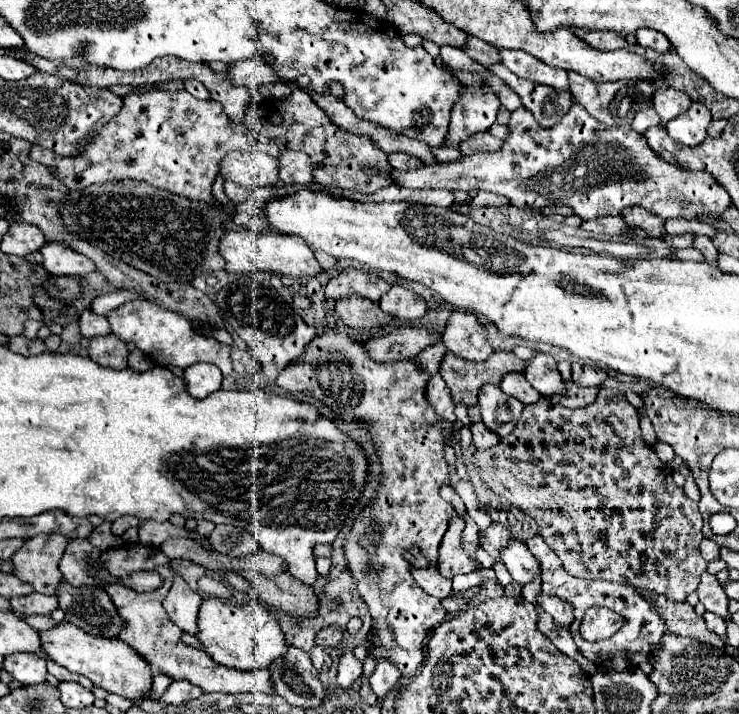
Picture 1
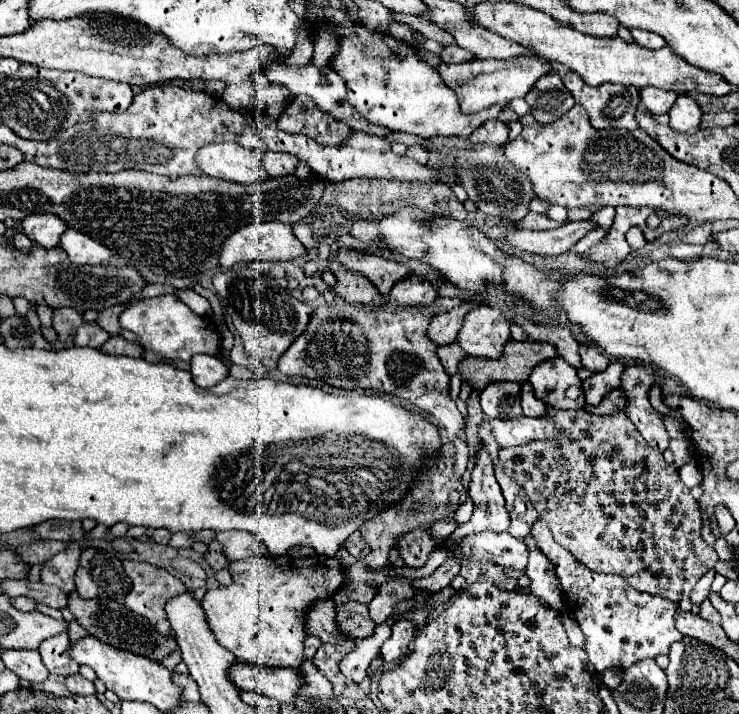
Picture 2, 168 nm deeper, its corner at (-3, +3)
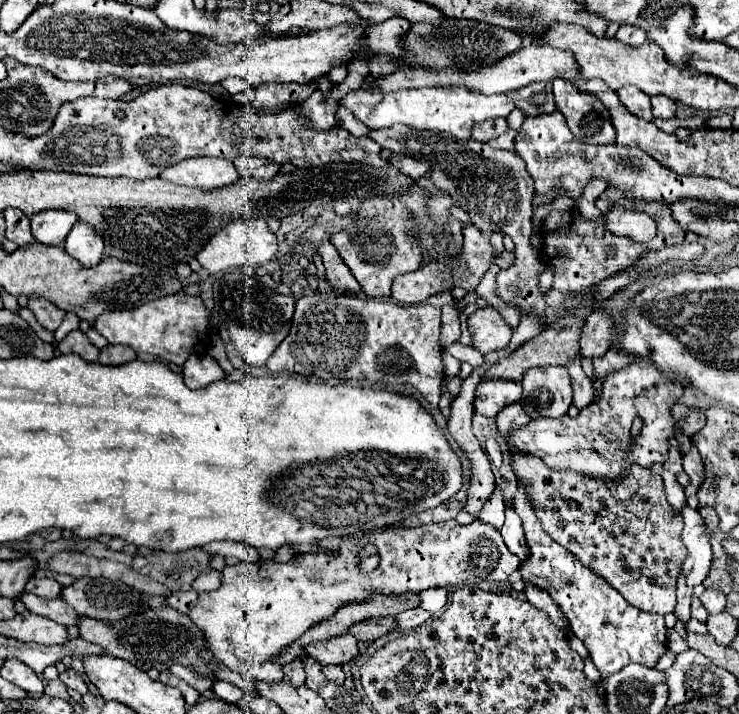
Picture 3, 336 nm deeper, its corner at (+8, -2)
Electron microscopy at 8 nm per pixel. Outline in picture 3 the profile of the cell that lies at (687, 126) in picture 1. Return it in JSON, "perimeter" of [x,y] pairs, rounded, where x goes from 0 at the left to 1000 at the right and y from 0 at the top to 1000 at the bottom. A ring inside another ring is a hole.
{"perimeter":[[[884,134],[881,137],[881,157],[884,165],[911,165],[913,162],[913,143],[903,134]]]}

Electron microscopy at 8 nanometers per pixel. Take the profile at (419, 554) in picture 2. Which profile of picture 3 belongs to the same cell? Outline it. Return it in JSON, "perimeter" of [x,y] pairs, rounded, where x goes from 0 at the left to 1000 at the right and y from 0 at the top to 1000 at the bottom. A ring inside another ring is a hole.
{"perimeter":[[[602,728],[602,731],[586,731],[586,734],[562,737],[562,739],[524,739],[524,742],[507,742],[507,745],[502,745],[497,754],[475,754],[475,756],[464,759],[464,762],[459,765],[459,770],[453,770],[453,773],[402,776],[402,779],[396,779],[396,782],[394,782],[391,787],[386,787],[386,790],[378,790],[378,787],[369,787],[369,784],[350,784],[350,787],[345,787],[345,790],[310,793],[310,796],[302,798],[299,821],[296,821],[294,826],[288,826],[288,829],[272,829],[272,832],[269,832],[269,843],[267,843],[264,852],[256,857],[256,863],[258,863],[261,871],[277,885],[277,894],[280,894],[283,905],[286,905],[288,919],[291,919],[296,927],[302,927],[310,938],[323,941],[326,947],[340,950],[340,952],[380,955],[380,952],[383,952],[383,938],[380,938],[380,933],[375,933],[375,930],[367,927],[367,919],[372,919],[375,913],[380,913],[386,905],[396,902],[402,894],[407,894],[407,891],[410,891],[418,880],[424,880],[426,874],[448,866],[448,863],[451,863],[461,849],[467,849],[467,846],[491,843],[491,840],[497,840],[497,838],[499,838],[502,832],[507,832],[507,829],[526,835],[526,832],[548,832],[548,829],[572,829],[572,826],[578,826],[578,824],[608,824],[608,821],[618,821],[618,818],[645,818],[645,815],[651,815],[651,812],[659,812],[659,815],[683,815],[683,812],[689,810],[689,804],[702,796],[702,790],[705,790],[705,784],[700,784],[700,779],[694,779],[694,776],[686,770],[686,765],[683,765],[675,742],[673,742],[670,737],[664,737],[664,734],[651,731],[651,728],[640,728],[640,731],[632,734],[632,737],[621,734],[618,728]],[[491,756],[507,762],[510,770],[513,770],[513,793],[510,793],[505,801],[497,801],[497,804],[486,798],[486,773],[488,773]]]}

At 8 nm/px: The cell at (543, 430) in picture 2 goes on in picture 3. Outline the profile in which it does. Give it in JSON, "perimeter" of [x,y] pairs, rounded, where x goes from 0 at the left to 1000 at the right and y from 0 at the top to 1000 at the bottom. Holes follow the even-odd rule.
{"perimeter":[[[859,501],[851,513],[821,527],[813,555],[797,571],[786,574],[781,585],[773,588],[770,583],[762,583],[754,588],[719,588],[710,599],[691,605],[686,619],[705,633],[729,639],[748,658],[773,655],[789,667],[838,672],[851,661],[854,650],[865,650],[870,655],[881,655],[889,647],[897,650],[903,644],[905,616],[913,611],[913,602],[922,602],[927,611],[938,611],[954,597],[954,580],[943,569],[935,569],[924,588],[911,585],[908,571],[919,566],[924,546],[927,535],[916,532],[913,527],[900,527],[873,501]],[[862,583],[870,588],[867,608],[862,613],[851,613],[854,594]],[[851,622],[857,622],[857,641],[848,633]]]}

